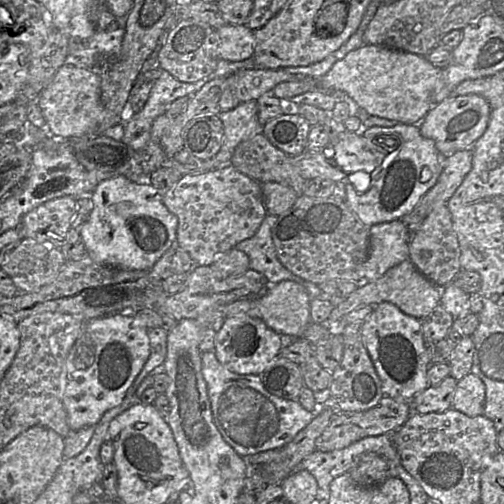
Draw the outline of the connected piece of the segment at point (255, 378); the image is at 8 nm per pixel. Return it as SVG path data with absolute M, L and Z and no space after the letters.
M213 351L202 353L202 374L207 384L213 421L223 439L241 457L283 447L314 417L314 413L307 411L298 401L286 400L269 393L263 385L260 375L241 375L230 371L218 361Z

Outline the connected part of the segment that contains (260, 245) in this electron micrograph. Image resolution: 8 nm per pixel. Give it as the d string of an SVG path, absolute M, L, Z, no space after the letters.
M266 214L256 232L235 246L248 256L249 269L263 274L270 284L284 280L294 281L304 287L311 298L328 301L334 307L338 306L343 298L322 292L318 285L294 275L279 262L271 237L276 219L277 216Z

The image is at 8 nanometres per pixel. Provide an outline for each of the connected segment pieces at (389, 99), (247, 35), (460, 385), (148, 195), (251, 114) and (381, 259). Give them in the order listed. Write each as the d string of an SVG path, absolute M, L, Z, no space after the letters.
M364 44L348 52L342 59L336 61L325 75L313 79L315 79L315 82L304 82L302 80L281 82L270 93L278 99L289 99L319 86L343 93L349 100L370 115L404 124L420 123L432 106L447 96L443 94L442 69L432 65L423 56L379 45Z
M223 25L216 31L218 59L238 62L252 58L254 31L244 25Z
M467 374L457 381L452 400L452 408L468 417L483 414L485 404L485 385L474 374Z
M118 175L98 183L88 196L92 201L92 209L79 235L86 255L95 262L124 270L150 270L176 240L177 218L166 209L161 197L149 184L137 183Z
M250 100L217 115L223 126L223 138L218 152L211 158L214 168L229 165L236 146L256 134L262 125L257 116L257 102Z
M402 220L369 227L370 251L363 265L363 281L374 281L409 258L410 232Z

